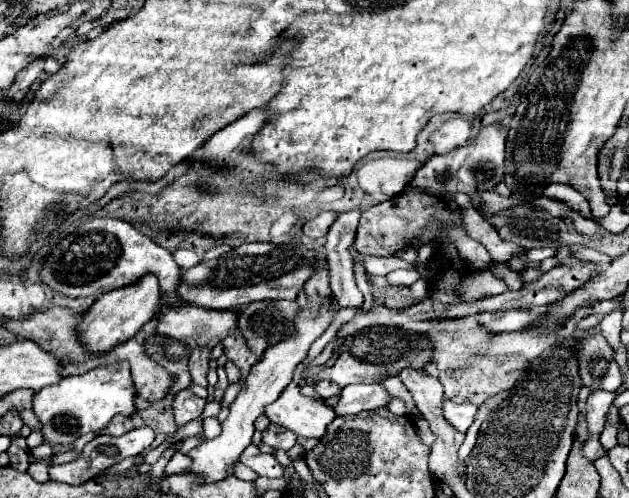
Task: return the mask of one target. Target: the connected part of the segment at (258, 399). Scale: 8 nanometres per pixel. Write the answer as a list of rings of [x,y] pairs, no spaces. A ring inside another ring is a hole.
[[[332,302],[332,306],[322,306],[314,320],[308,316],[308,310],[302,310],[298,314],[296,334],[292,334],[284,342],[268,348],[264,358],[252,366],[240,394],[236,396],[236,400],[228,408],[228,418],[222,422],[220,436],[212,438],[212,440],[204,440],[200,446],[196,446],[188,452],[188,456],[192,456],[192,468],[188,468],[188,472],[200,472],[200,476],[204,476],[204,480],[224,480],[224,476],[234,474],[234,466],[238,464],[240,454],[246,450],[246,446],[252,444],[254,420],[264,412],[264,408],[268,404],[278,400],[282,390],[292,382],[294,368],[306,358],[310,344],[330,326],[330,322],[338,310],[340,310],[338,304]]]

